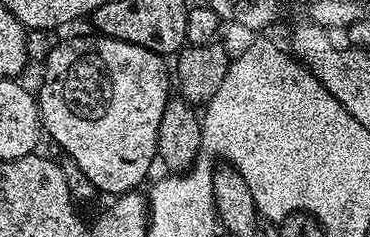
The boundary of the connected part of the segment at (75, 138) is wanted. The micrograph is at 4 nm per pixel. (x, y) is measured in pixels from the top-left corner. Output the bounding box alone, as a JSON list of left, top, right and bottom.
[36,36,172,196]

